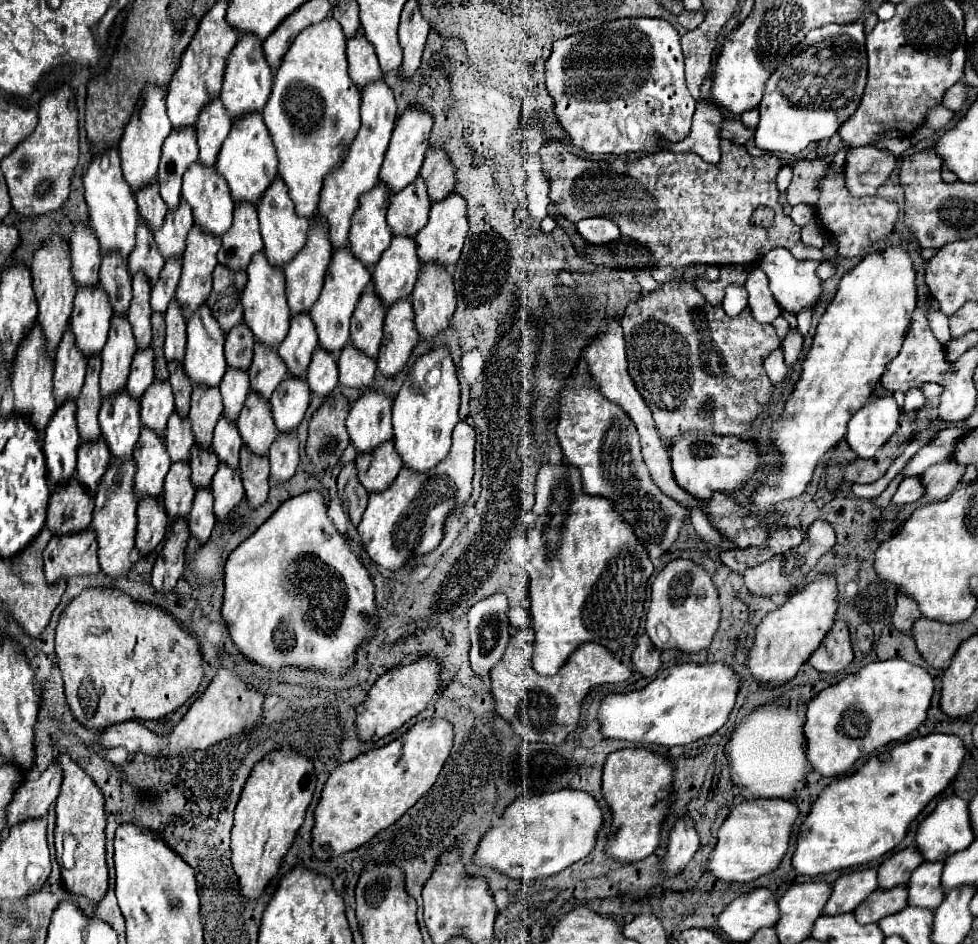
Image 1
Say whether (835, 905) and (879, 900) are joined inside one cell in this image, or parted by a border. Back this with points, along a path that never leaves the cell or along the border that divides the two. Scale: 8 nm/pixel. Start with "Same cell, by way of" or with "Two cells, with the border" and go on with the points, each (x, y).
Two cells, with the border (853, 912), (863, 901), (865, 901), (865, 899), (871, 893), (873, 893), (873, 891), (876, 891), (878, 888)

